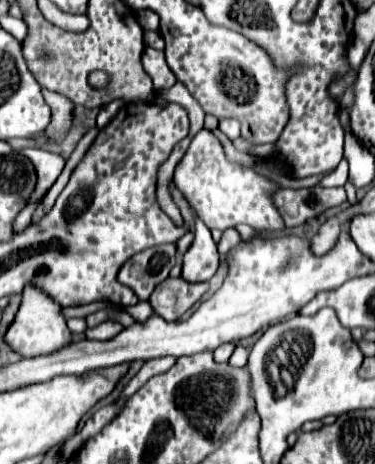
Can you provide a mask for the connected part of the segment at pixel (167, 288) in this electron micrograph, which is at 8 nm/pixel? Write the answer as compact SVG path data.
M165 279L149 297L149 303L157 315L167 321L177 321L187 309L191 309L207 291L207 283L187 283L179 279Z

